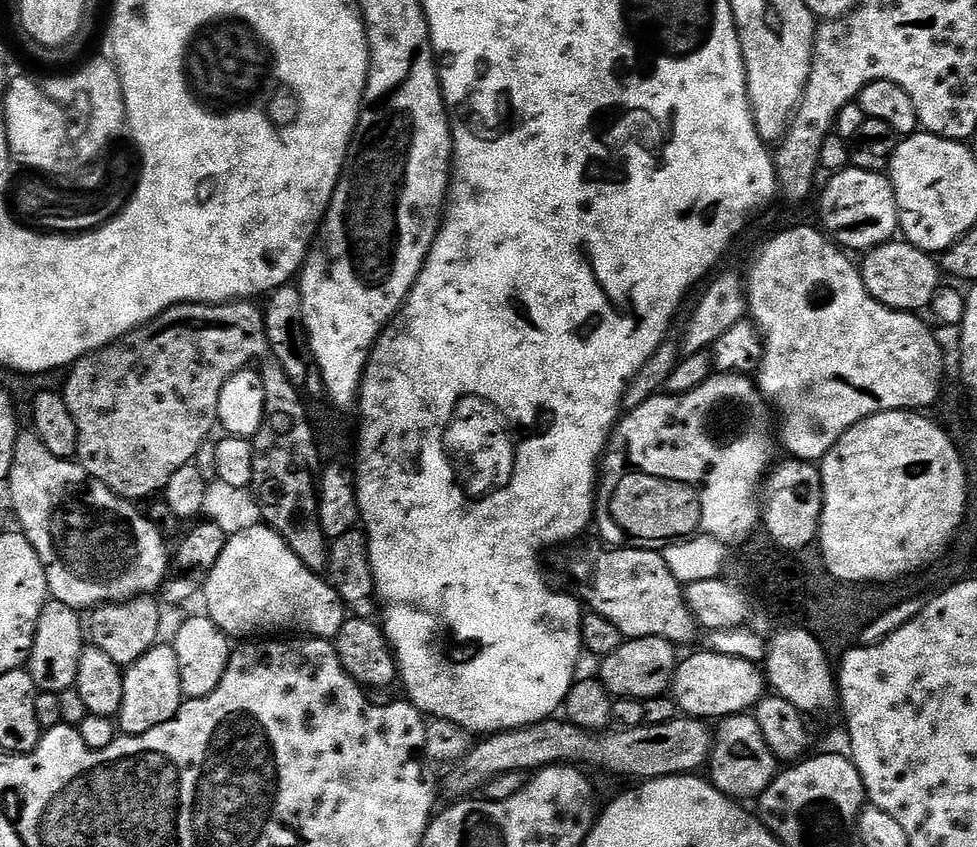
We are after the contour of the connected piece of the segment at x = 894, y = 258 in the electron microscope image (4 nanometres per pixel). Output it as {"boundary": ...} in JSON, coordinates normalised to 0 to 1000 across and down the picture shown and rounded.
{"boundary":[[[913,286],[904,293],[898,293],[883,303],[882,325],[884,327],[884,336],[890,348],[899,357],[903,357],[908,364],[914,364],[917,368],[931,368],[934,371],[945,370],[945,364],[948,366],[955,362],[955,354],[959,346],[963,344],[962,323],[964,316],[961,311],[958,312],[953,301],[945,298],[942,293],[937,293],[928,286]]]}

